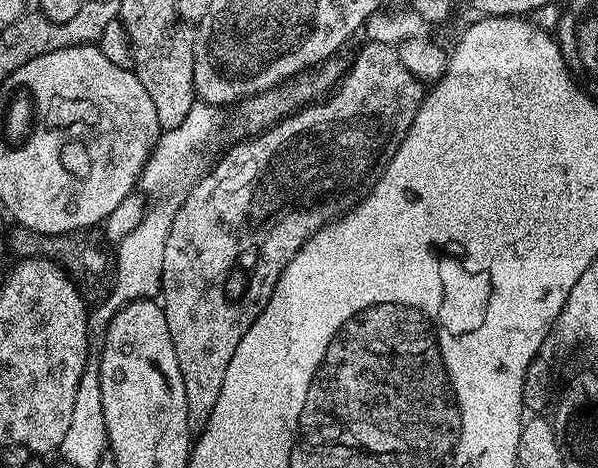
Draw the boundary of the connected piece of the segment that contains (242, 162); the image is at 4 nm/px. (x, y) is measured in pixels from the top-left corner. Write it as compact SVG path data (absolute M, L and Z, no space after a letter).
M364 42L364 47L355 55L351 68L346 68L345 74L340 78L333 93L318 101L312 101L297 111L286 115L278 123L252 134L251 139L239 143L215 168L211 175L204 174L192 186L183 199L183 204L177 209L177 217L173 217L173 225L169 229L169 238L165 241L165 262L161 264L161 306L165 313L165 321L169 321L169 337L173 337L173 350L177 353L177 365L181 365L181 377L185 381L185 405L189 405L189 425L192 432L203 430L207 418L213 413L213 405L217 405L217 397L221 397L221 385L225 381L225 369L229 369L229 361L233 361L233 353L237 353L237 345L241 345L241 337L249 333L253 321L257 321L259 314L265 309L285 265L305 245L305 241L313 233L317 233L326 223L332 222L336 217L355 206L363 198L365 192L379 180L379 174L389 165L393 153L401 145L401 141L409 133L413 125L413 117L419 108L425 94L424 84L420 83L405 65L401 65L396 48L389 43Z

